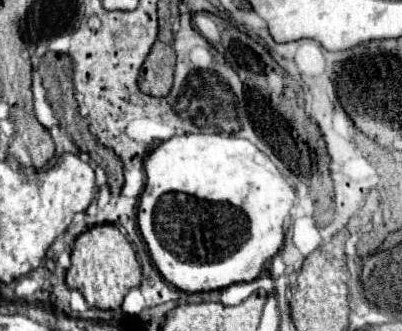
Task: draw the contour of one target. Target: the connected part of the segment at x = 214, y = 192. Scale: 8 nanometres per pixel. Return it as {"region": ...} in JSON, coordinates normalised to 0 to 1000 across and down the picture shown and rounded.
{"region":[[[450,405],[450,411],[425,411],[420,423],[400,429],[391,447],[376,453],[376,465],[361,483],[361,526],[366,526],[366,550],[361,550],[361,574],[346,598],[346,640],[341,640],[341,677],[351,695],[351,713],[371,749],[371,773],[381,785],[381,798],[391,804],[391,816],[400,822],[400,834],[430,858],[435,870],[480,888],[480,882],[520,882],[520,876],[550,876],[565,870],[575,858],[595,858],[595,852],[624,852],[644,834],[644,822],[654,816],[654,798],[664,785],[674,785],[694,749],[704,743],[704,671],[719,653],[719,634],[734,610],[734,580],[729,568],[714,556],[714,544],[699,532],[699,520],[689,514],[689,502],[634,441],[624,435],[614,417],[600,411],[555,411],[555,405]]]}

